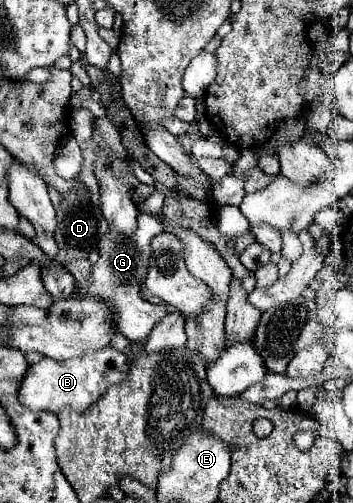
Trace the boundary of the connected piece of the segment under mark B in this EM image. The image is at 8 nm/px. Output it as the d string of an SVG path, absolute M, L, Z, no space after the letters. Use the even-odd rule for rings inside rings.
M114 347L88 351L86 355L68 361L54 361L50 357L44 357L40 363L30 365L20 385L18 399L24 407L32 411L58 413L60 409L68 407L78 413L84 413L86 407L92 407L108 387L122 383L126 377L128 377L128 357Z

